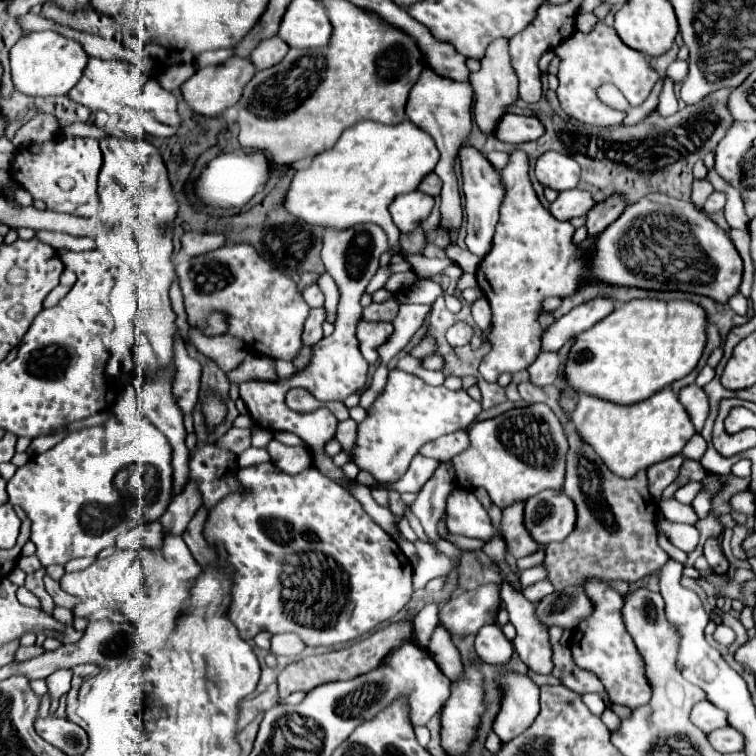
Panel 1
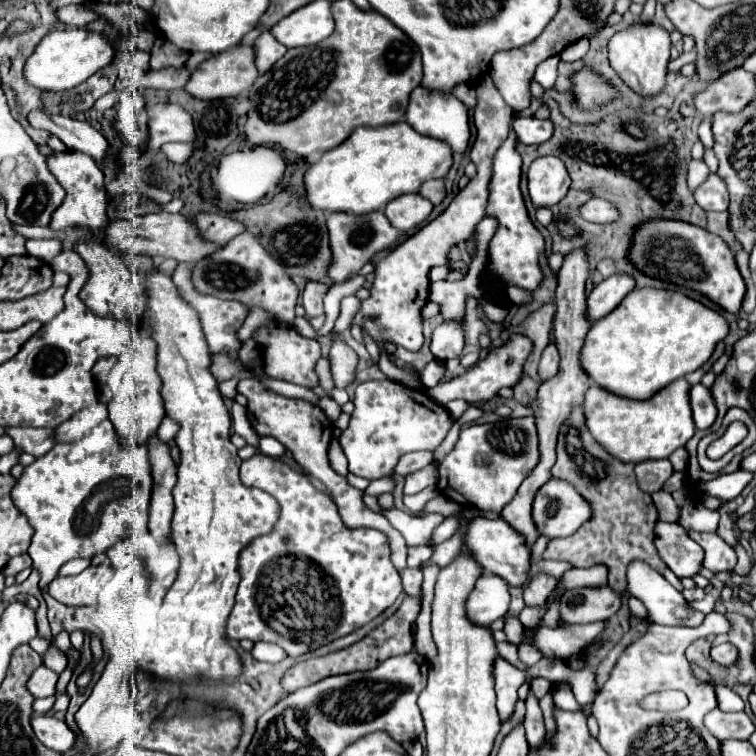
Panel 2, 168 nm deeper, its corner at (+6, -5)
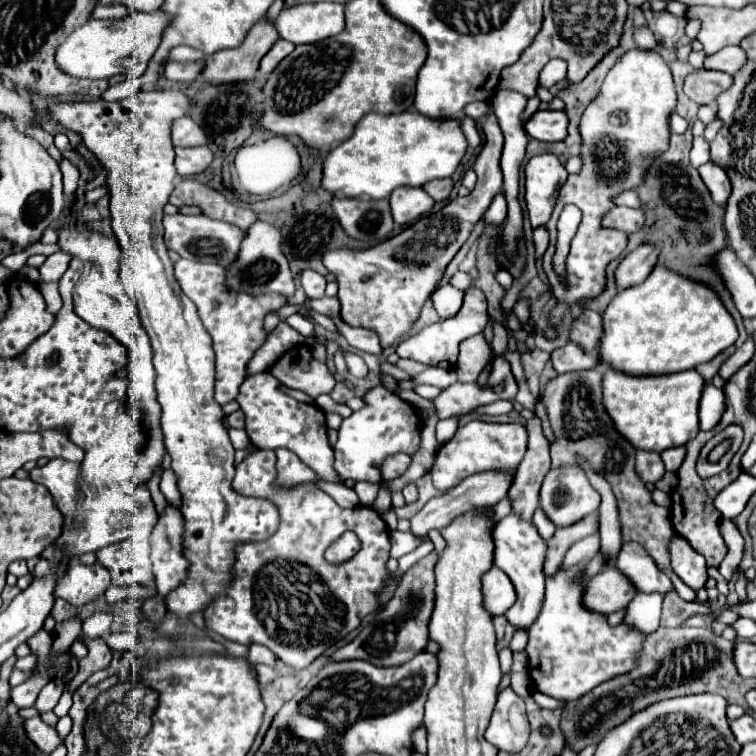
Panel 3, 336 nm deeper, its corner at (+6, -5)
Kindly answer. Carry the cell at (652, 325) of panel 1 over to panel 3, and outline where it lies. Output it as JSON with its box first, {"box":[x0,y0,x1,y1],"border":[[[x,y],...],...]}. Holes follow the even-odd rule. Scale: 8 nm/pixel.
{"box":[598,266,738,376],"border":[[[656,266],[640,286],[618,292],[602,314],[602,322],[604,336],[598,358],[628,376],[662,376],[696,368],[738,338],[732,316],[710,288],[694,284],[664,266]]]}

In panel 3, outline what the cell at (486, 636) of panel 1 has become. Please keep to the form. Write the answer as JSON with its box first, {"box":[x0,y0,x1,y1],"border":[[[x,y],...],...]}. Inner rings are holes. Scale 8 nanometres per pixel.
{"box":[486,686,530,752],"border":[[[508,686],[500,690],[498,702],[486,730],[486,740],[492,742],[498,750],[518,752],[530,734],[530,724],[524,710],[524,700]]]}

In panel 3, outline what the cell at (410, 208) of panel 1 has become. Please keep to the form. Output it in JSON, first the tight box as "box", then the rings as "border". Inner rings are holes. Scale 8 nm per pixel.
{"box":[390,186,434,226],"border":[[[402,186],[390,194],[392,218],[400,226],[410,226],[418,222],[420,218],[430,214],[432,206],[434,206],[434,200],[422,188]]]}

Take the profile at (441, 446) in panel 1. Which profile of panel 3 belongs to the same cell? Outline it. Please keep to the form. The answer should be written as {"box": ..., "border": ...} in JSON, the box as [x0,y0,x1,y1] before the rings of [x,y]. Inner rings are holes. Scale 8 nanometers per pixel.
{"box":[382,454,412,480],"border":[[[394,454],[392,458],[384,460],[384,464],[382,464],[382,478],[384,480],[398,478],[398,476],[402,476],[408,470],[410,464],[412,464],[412,456],[408,456],[408,454]]]}

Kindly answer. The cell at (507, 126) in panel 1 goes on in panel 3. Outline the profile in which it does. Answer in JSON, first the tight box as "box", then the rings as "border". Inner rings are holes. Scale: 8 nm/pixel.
{"box":[524,110,568,142],"border":[[[538,110],[524,124],[524,132],[540,142],[560,142],[566,138],[568,118],[564,112],[554,110]]]}

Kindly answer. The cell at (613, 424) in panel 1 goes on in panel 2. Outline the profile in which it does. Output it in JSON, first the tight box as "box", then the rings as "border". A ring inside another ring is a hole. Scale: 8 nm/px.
{"box":[582,378,696,462],"border":[[[684,378],[664,386],[664,390],[658,390],[652,398],[640,402],[608,394],[608,390],[600,390],[600,386],[590,386],[582,406],[592,436],[622,462],[668,458],[676,448],[686,446],[696,432],[690,408],[690,384]]]}

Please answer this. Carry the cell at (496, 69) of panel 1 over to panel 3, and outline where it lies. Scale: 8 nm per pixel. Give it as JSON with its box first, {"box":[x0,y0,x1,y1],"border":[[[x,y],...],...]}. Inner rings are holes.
{"box":[324,102,502,346],"border":[[[488,102],[488,112],[482,120],[484,146],[474,162],[478,182],[474,190],[464,198],[450,200],[440,212],[434,212],[410,228],[402,230],[394,238],[368,248],[368,250],[334,250],[324,256],[324,266],[336,274],[338,298],[342,304],[342,320],[350,326],[374,330],[380,338],[380,346],[392,346],[398,338],[410,332],[420,316],[424,302],[430,298],[444,268],[460,250],[470,236],[474,224],[484,216],[494,196],[502,190],[500,152],[502,152],[502,130],[494,116],[494,108]]]}

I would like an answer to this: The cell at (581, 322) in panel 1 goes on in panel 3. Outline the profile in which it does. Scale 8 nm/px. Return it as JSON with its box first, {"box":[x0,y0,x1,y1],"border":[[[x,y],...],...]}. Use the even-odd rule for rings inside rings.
{"box":[614,244,658,290],"border":[[[642,244],[636,250],[632,250],[616,268],[614,272],[614,282],[618,286],[618,290],[626,290],[630,286],[638,286],[642,284],[648,274],[652,272],[652,268],[656,266],[656,256],[658,250],[650,244]]]}

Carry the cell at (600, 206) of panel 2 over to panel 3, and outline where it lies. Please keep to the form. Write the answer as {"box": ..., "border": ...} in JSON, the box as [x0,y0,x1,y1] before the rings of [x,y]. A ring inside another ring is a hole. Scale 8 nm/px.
{"box":[602,206,644,234],"border":[[[614,206],[602,216],[602,226],[604,228],[616,228],[626,234],[636,232],[644,224],[644,212],[634,210],[634,208],[624,208],[624,206]]]}

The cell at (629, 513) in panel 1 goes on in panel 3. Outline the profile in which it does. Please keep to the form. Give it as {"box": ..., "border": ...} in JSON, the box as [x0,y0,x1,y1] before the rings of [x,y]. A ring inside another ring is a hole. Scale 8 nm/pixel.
{"box":[544,368,696,600],"border":[[[598,368],[592,370],[578,370],[568,372],[562,376],[556,376],[548,382],[544,392],[544,406],[548,412],[550,428],[554,432],[552,442],[552,468],[560,466],[580,466],[580,458],[592,466],[596,474],[608,480],[612,486],[612,492],[618,500],[618,518],[622,526],[622,542],[638,542],[646,552],[654,558],[656,566],[670,576],[674,590],[684,600],[696,600],[696,594],[692,588],[688,588],[670,568],[670,556],[668,556],[668,540],[672,538],[674,526],[670,518],[670,510],[654,504],[652,494],[646,490],[644,482],[634,472],[634,454],[636,450],[632,444],[628,444],[612,426],[612,420],[608,418],[604,406],[602,406],[602,372]],[[606,474],[606,476],[604,476]]]}

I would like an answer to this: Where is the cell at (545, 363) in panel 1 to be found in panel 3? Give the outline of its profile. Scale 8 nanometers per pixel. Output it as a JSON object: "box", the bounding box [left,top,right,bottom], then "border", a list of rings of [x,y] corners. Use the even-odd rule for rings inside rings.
{"box":[552,342,600,374],"border":[[[568,342],[564,348],[556,348],[552,354],[552,366],[558,374],[566,374],[572,370],[586,370],[586,368],[600,368],[600,360],[596,360],[596,354],[586,354],[580,346],[574,342]]]}

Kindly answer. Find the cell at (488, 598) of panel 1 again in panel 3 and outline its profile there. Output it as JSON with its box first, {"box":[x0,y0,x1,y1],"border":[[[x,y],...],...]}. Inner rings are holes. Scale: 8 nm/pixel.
{"box":[482,566,516,616],"border":[[[492,566],[482,576],[482,596],[484,596],[484,608],[492,616],[506,614],[506,610],[516,602],[516,594],[510,578],[496,566]]]}

